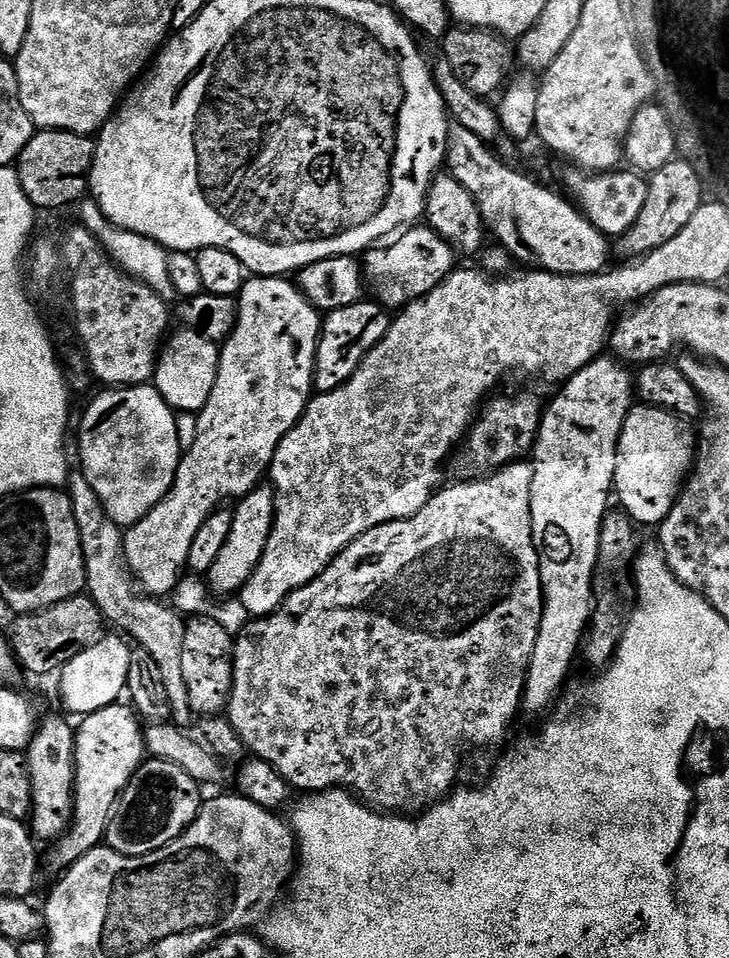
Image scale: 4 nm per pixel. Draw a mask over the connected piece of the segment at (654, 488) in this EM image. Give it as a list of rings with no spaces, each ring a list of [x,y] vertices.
[[[636,406],[628,413],[620,435],[620,451],[616,453],[614,496],[617,501],[620,499],[619,507],[631,516],[637,525],[660,525],[680,499],[680,493],[694,467],[698,451],[697,433],[692,433],[688,424],[691,423],[687,419],[659,406]]]

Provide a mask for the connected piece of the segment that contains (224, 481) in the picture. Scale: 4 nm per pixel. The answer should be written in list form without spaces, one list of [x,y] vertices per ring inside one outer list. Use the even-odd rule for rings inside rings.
[[[257,275],[245,279],[236,306],[236,325],[220,348],[220,365],[218,366],[218,374],[214,382],[214,390],[210,390],[210,398],[206,402],[206,406],[196,416],[196,437],[194,438],[194,446],[187,449],[187,451],[181,455],[180,465],[176,471],[176,481],[172,484],[172,488],[169,492],[162,498],[162,502],[158,502],[158,506],[151,508],[137,524],[131,525],[131,527],[124,532],[124,556],[128,560],[128,569],[132,571],[132,575],[136,577],[141,589],[153,598],[164,598],[175,592],[176,585],[180,583],[188,568],[190,542],[194,542],[194,534],[198,534],[198,530],[202,530],[202,522],[206,522],[206,518],[210,518],[210,514],[217,511],[217,509],[223,505],[220,504],[223,500],[232,500],[231,502],[239,501],[240,497],[250,494],[255,488],[261,487],[263,480],[260,479],[262,479],[263,476],[265,479],[265,477],[269,475],[272,459],[278,450],[278,446],[282,442],[282,438],[300,419],[302,419],[305,410],[308,409],[308,402],[314,395],[316,341],[320,338],[322,316],[317,309],[309,304],[308,299],[300,293],[299,287],[297,287],[293,281],[291,284],[290,281],[291,279],[278,276]]]

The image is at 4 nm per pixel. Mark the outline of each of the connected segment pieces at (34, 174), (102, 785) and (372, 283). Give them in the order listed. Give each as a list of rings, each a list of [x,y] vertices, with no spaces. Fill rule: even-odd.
[[[45,128],[32,135],[14,165],[32,207],[37,210],[64,208],[85,199],[95,153],[96,141],[92,136],[80,136],[77,132],[63,132],[57,128]]]
[[[127,703],[111,704],[79,721],[76,728],[76,791],[72,797],[72,822],[49,847],[53,848],[48,852],[48,860],[46,856],[47,871],[49,868],[55,874],[63,874],[90,850],[101,847],[108,831],[112,807],[145,759],[144,728],[137,713]]]
[[[427,226],[409,227],[396,239],[391,241],[393,244],[385,252],[369,251],[366,256],[368,264],[366,260],[366,267],[362,272],[367,291],[373,292],[376,295],[373,297],[389,310],[403,309],[405,304],[430,294],[430,290],[439,286],[457,267],[456,259],[458,259],[456,249],[447,244],[434,229]]]

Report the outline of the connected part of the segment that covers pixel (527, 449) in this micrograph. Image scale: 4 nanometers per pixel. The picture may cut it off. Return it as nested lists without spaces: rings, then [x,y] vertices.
[[[524,392],[521,396],[496,396],[483,405],[478,419],[469,428],[466,439],[459,445],[458,451],[451,457],[450,472],[456,475],[455,479],[460,482],[479,480],[485,476],[504,468],[507,464],[515,464],[521,458],[527,457],[531,453],[537,435],[540,431],[540,417],[542,415],[542,403],[536,396]]]

